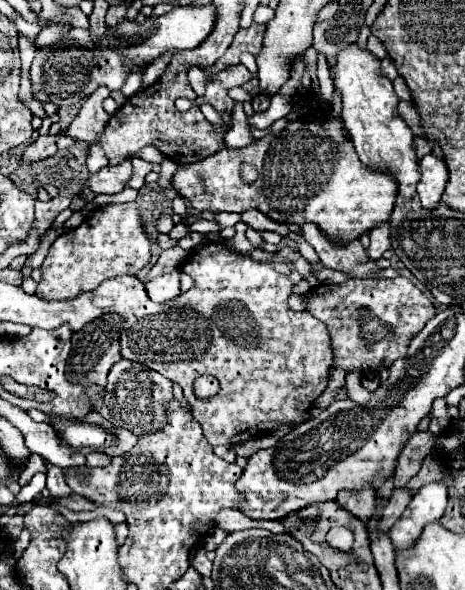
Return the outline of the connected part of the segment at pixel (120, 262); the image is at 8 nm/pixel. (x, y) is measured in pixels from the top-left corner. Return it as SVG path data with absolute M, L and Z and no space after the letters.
M138 202L106 204L90 212L78 228L60 234L48 250L44 264L40 266L42 278L36 288L36 296L44 300L70 300L82 292L94 290L108 278L138 274L150 264L154 238L144 230L142 208Z

